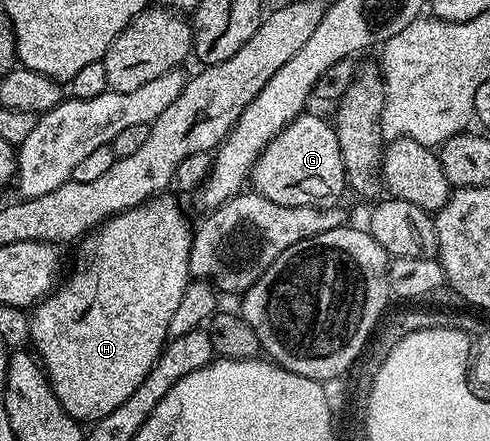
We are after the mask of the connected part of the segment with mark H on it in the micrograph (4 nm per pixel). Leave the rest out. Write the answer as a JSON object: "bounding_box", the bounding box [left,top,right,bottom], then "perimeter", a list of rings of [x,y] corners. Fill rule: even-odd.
{"bounding_box":[29,195,195,423],"perimeter":[[[158,195],[152,201],[98,225],[80,242],[81,250],[77,253],[73,274],[69,278],[66,276],[32,310],[29,322],[32,348],[63,411],[76,421],[92,423],[111,415],[115,407],[123,407],[123,403],[131,399],[135,387],[147,379],[161,350],[170,340],[171,318],[191,280],[189,252],[195,229],[181,214],[180,203],[169,196]]]}

